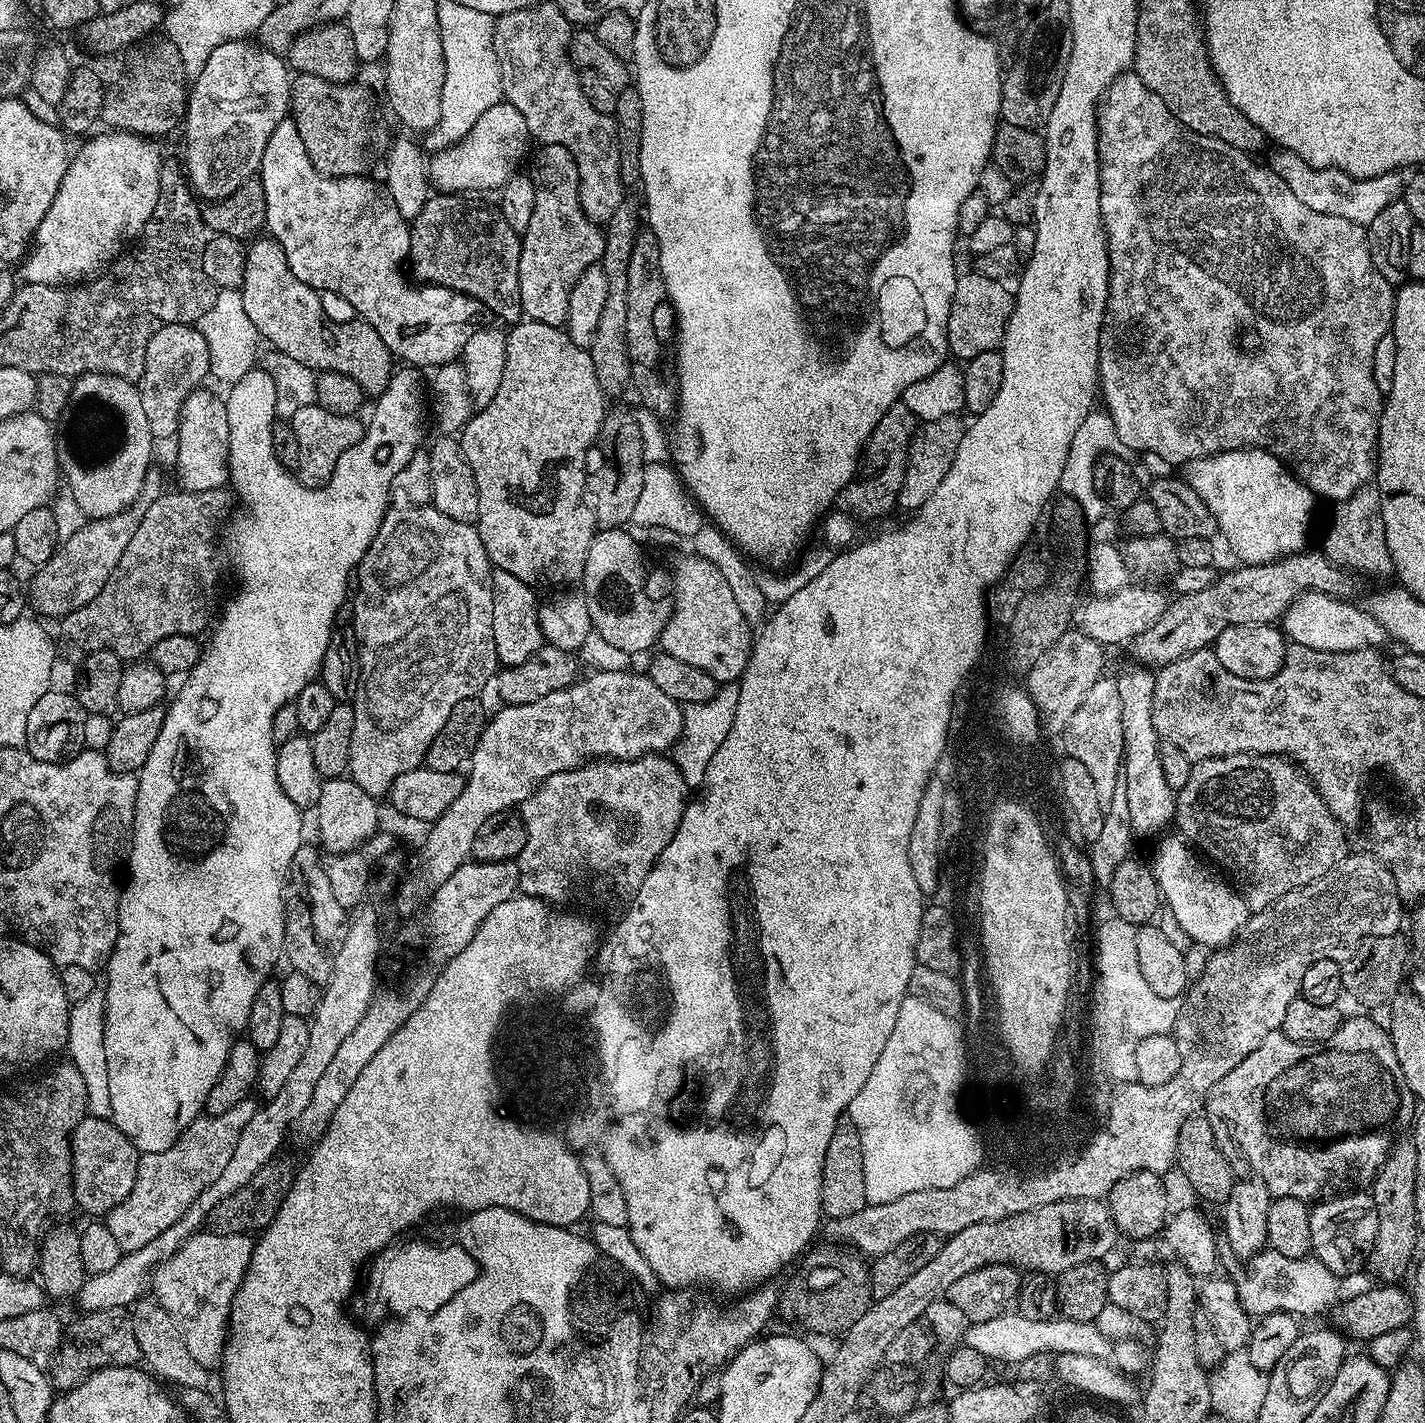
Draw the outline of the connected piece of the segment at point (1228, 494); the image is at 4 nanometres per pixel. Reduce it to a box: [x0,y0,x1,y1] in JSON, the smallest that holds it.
[1186,448,1318,564]

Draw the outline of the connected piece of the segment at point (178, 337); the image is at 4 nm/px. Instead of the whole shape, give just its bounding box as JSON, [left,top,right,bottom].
[138,324,210,441]

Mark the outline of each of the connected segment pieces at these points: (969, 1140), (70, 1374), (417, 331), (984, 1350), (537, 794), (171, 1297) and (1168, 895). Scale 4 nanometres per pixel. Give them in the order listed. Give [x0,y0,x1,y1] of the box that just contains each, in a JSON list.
[[846,995,986,1204],[50,1308,141,1393],[258,118,486,370],[962,1314,1106,1361],[514,754,690,908],[150,1230,253,1370],[1150,836,1250,950]]

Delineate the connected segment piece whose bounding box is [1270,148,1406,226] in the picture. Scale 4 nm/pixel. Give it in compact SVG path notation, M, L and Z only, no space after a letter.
M1285 148L1276 150L1270 167L1303 204L1310 206L1310 210L1318 210L1318 214L1334 214L1334 218L1347 218L1349 222L1365 226L1374 222L1377 214L1386 210L1390 202L1401 199L1406 183L1400 172L1378 174L1374 178L1354 178L1337 168L1315 168Z

